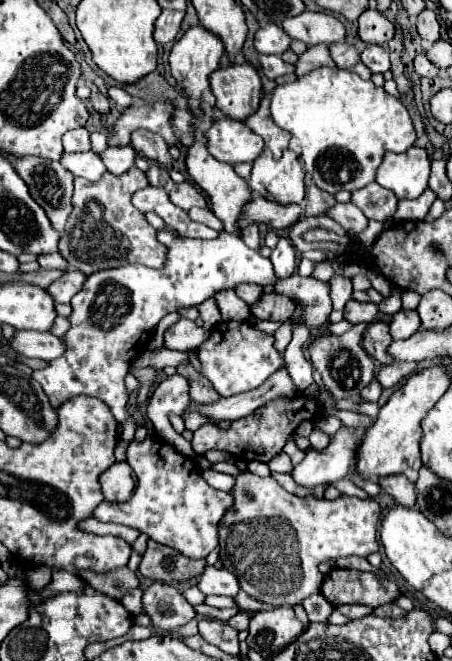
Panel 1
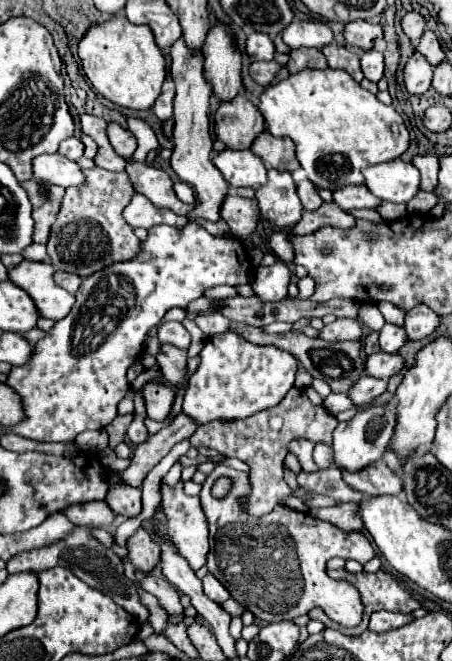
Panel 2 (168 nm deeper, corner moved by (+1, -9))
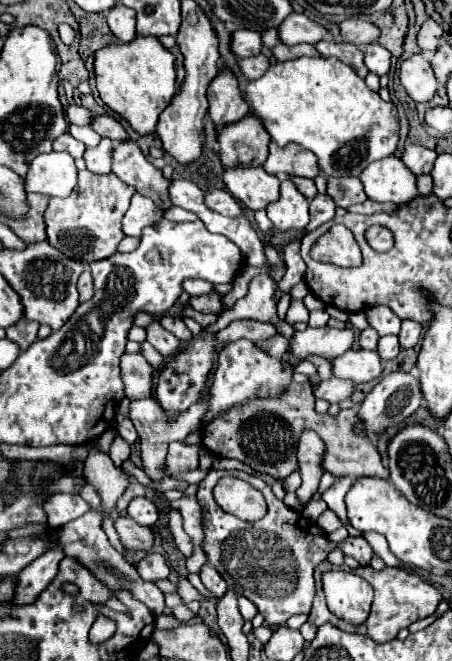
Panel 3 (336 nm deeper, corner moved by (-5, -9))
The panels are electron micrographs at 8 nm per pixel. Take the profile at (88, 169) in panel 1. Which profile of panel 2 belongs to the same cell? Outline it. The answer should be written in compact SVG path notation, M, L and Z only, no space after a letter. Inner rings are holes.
M59 153L39 155L37 159L33 159L33 171L35 179L61 187L73 187L85 183L83 169L75 161L69 161Z

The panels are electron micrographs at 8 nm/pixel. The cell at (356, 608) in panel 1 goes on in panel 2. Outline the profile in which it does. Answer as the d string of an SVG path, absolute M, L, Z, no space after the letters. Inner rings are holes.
M379 611L379 613L371 615L371 631L383 633L383 631L389 631L389 629L397 629L397 627L401 627L401 625L405 625L409 621L411 621L409 615Z

